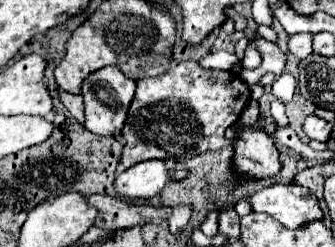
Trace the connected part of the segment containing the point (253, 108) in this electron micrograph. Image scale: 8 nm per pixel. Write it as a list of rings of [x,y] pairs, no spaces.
[[[250,99],[240,116],[240,121],[242,122],[242,125],[252,125],[257,121],[259,115],[260,106],[258,101]]]

